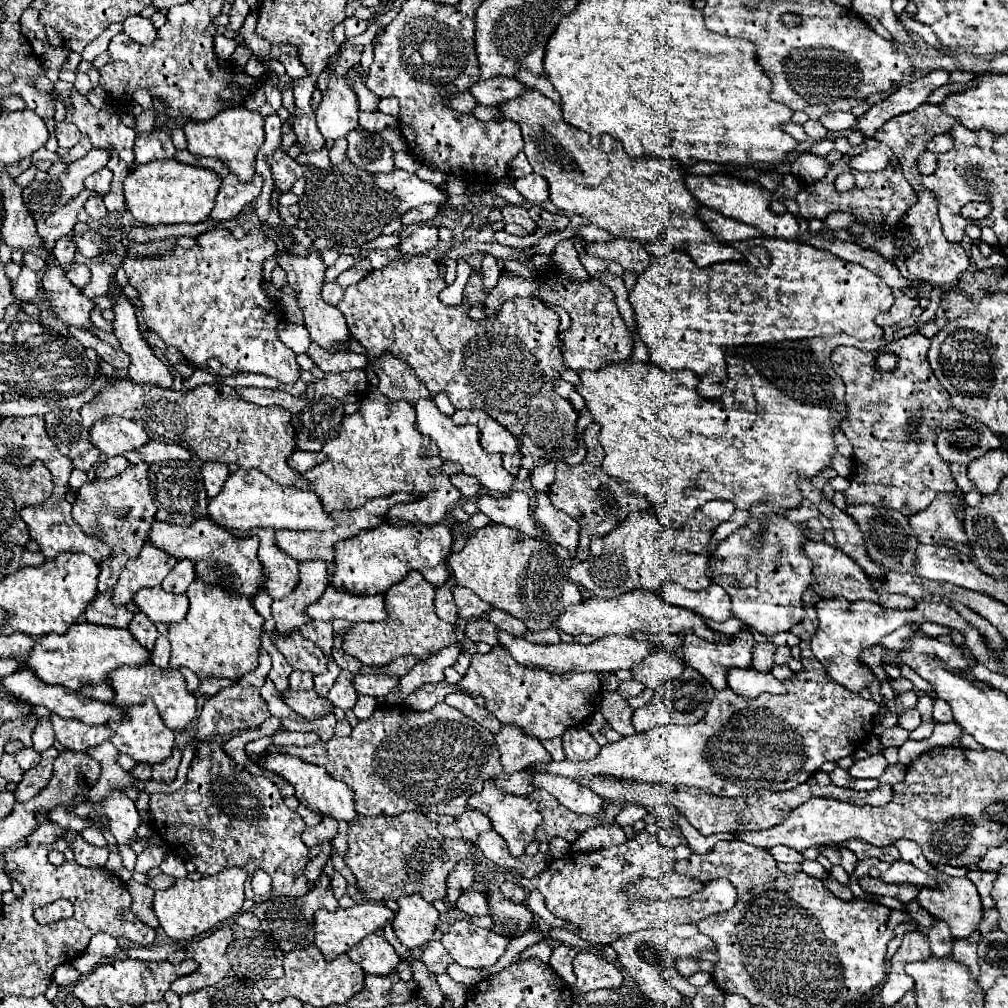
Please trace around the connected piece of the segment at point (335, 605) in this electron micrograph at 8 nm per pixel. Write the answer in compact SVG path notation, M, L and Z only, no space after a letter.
M327 584L319 602L307 608L307 616L311 620L331 622L335 618L343 618L349 622L379 622L387 618L383 594L375 596L355 596L351 592L335 592L331 584Z

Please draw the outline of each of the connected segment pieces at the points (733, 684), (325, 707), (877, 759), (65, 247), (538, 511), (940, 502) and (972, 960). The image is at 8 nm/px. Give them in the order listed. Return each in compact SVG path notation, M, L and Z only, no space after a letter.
M755 668L727 670L727 686L743 698L757 698L761 694L783 694L783 684L769 672L755 672Z
M287 690L283 702L303 718L323 718L335 708L327 698L319 696L315 690L303 690L303 692Z
M875 754L863 760L855 760L853 766L849 768L849 774L853 778L879 778L885 768L887 768L887 760L881 754Z
M73 232L61 236L53 250L53 256L61 264L61 268L67 268L67 264L71 264L75 258L75 242L71 240L71 236L73 236Z
M545 492L537 494L537 508L535 508L535 520L539 526L543 526L547 530L547 534L561 544L563 548L567 548L567 552L571 554L571 558L575 558L575 546L579 542L579 524L563 514L561 510L555 510L549 502L549 496Z
M939 494L931 506L927 506L923 512L917 512L915 516L909 518L911 528L921 544L947 544L949 540L953 544L967 544L967 534L963 530L963 520L959 520L957 510L965 508L965 500L955 496L955 494Z
M973 932L965 940L953 938L953 958L957 962L967 964L973 978L979 976L979 964L977 964L977 942L979 942L979 936L983 936L983 934L981 932Z

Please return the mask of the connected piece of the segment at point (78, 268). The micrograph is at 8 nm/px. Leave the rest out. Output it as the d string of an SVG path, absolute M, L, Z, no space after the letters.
M75 264L75 266L71 266L71 268L67 270L65 276L71 280L71 284L75 284L77 288L83 288L83 286L89 282L91 272L89 272L89 268L87 268L85 264Z

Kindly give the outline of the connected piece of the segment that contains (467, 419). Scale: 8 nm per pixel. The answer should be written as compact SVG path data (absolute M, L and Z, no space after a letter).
M457 410L453 414L453 422L455 424L475 424L481 432L479 442L487 452L515 454L519 448L517 438L511 436L511 432L507 432L507 428L503 428L497 420L493 420L482 410Z

